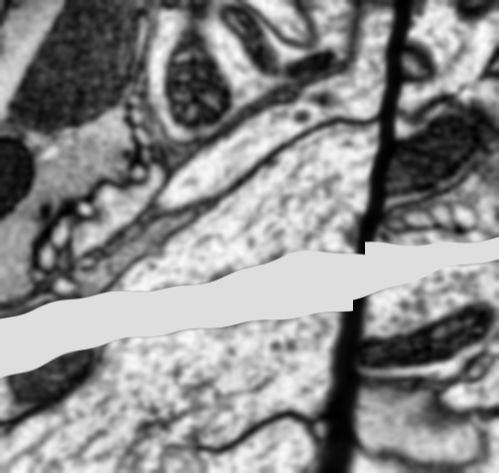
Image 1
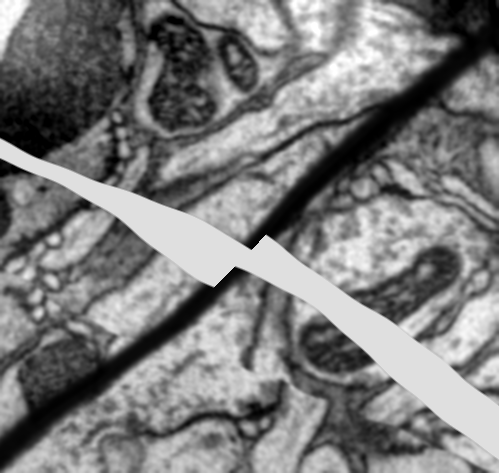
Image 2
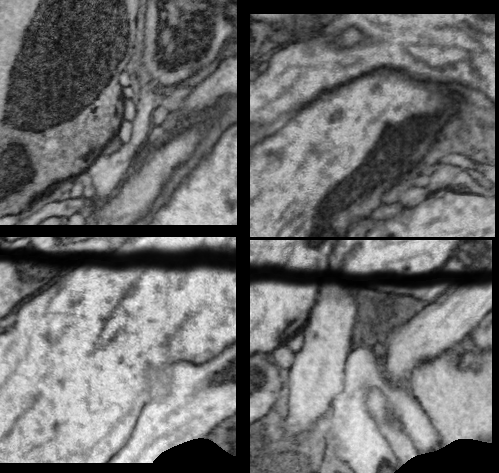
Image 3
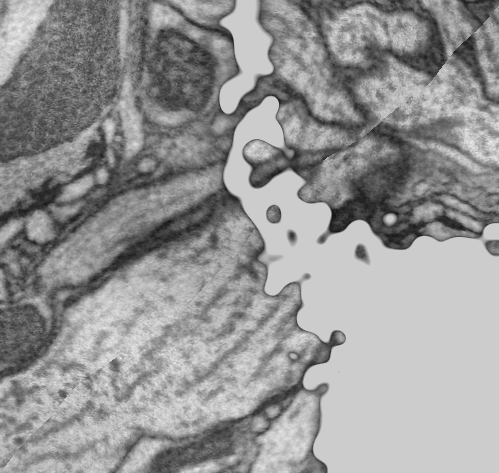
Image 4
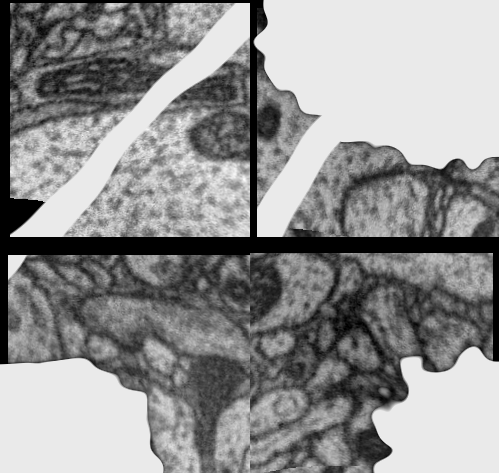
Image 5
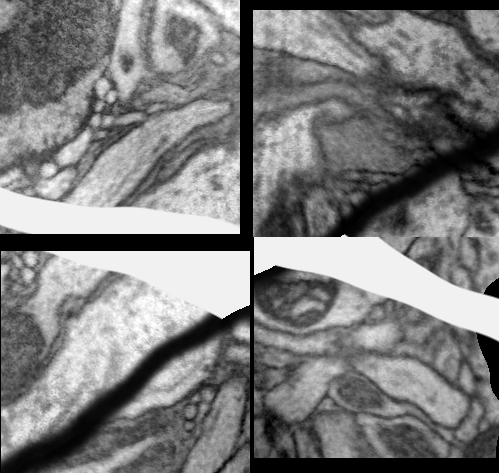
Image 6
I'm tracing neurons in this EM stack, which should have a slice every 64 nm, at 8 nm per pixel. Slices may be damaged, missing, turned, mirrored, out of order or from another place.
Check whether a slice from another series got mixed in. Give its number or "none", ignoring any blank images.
5

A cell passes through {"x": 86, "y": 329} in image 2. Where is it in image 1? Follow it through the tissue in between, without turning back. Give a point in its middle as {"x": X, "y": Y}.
{"x": 61, "y": 287}

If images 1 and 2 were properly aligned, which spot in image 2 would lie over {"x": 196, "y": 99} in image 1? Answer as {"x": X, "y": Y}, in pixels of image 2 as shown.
{"x": 178, "y": 118}

